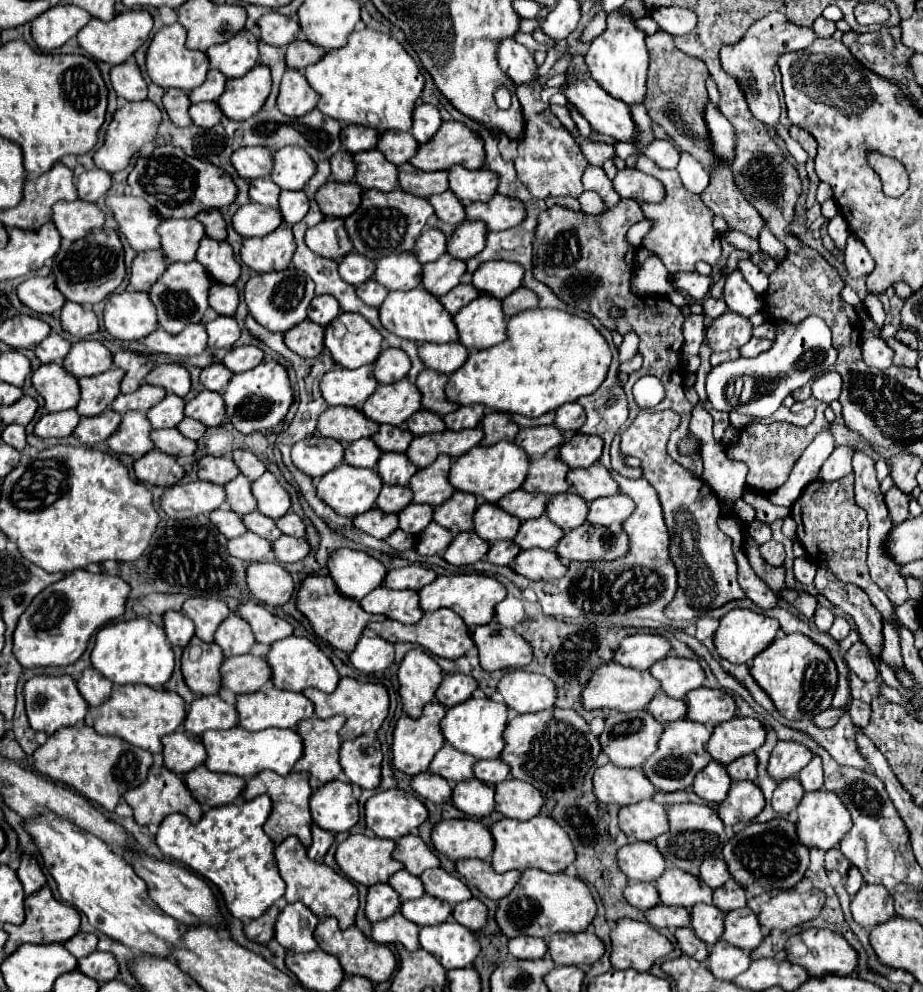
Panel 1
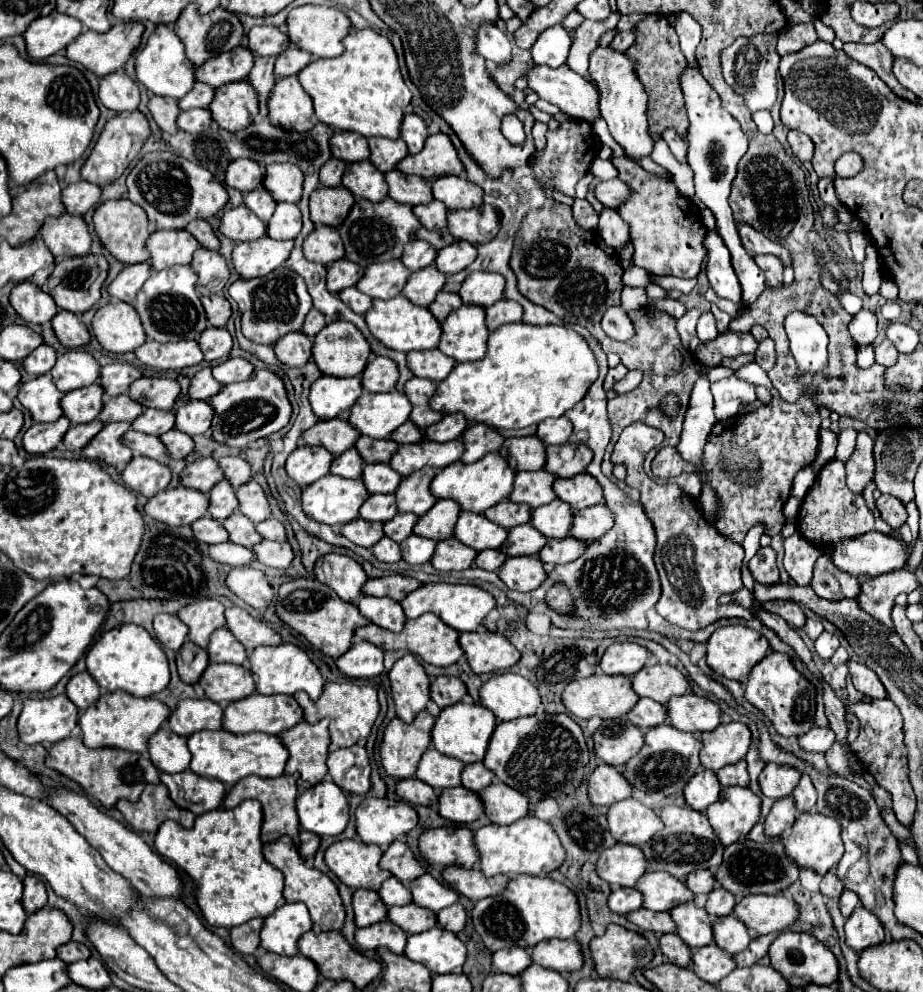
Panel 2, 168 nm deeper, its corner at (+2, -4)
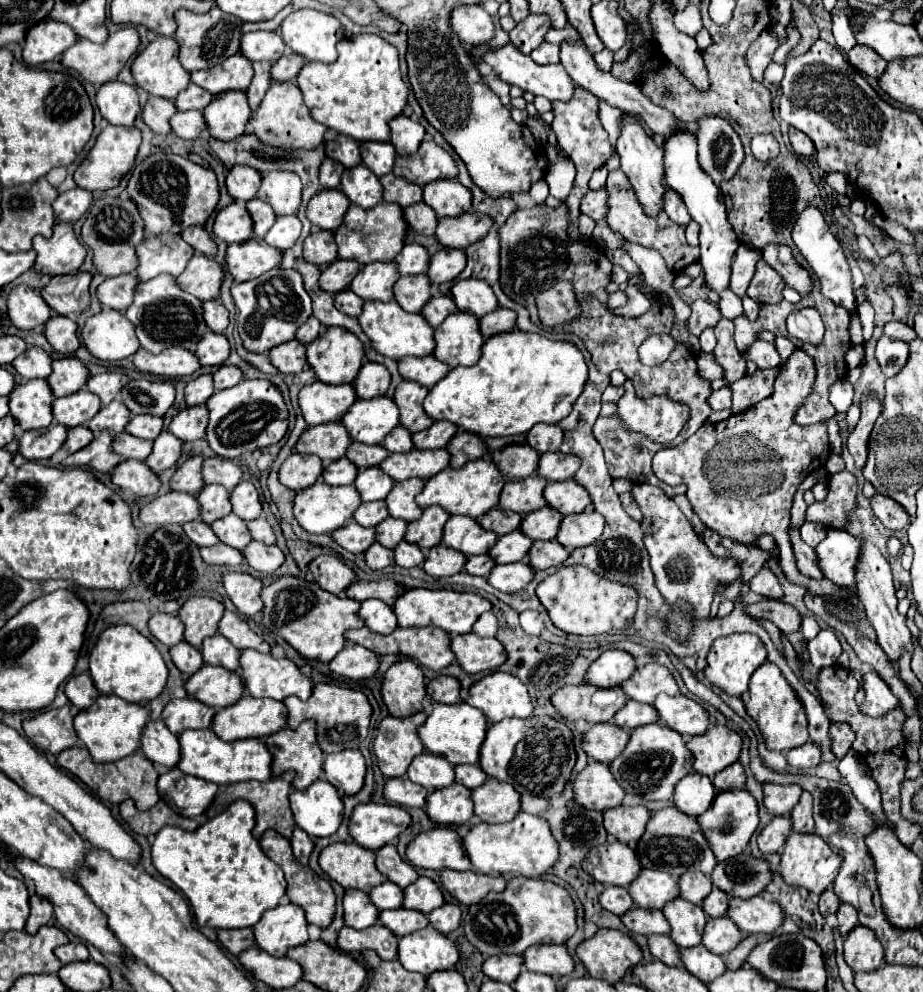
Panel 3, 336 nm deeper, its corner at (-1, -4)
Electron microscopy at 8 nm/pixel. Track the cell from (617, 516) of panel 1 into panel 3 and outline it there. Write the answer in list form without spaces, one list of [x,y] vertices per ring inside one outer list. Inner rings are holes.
[[[586,510],[580,514],[564,516],[556,540],[564,544],[568,550],[574,550],[590,546],[594,540],[602,536],[602,530],[604,530],[604,516],[600,516],[594,510]]]

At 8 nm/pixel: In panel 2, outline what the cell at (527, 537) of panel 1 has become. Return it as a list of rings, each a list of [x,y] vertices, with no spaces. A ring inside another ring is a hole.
[[[523,524],[509,530],[507,544],[503,544],[499,550],[505,552],[507,556],[533,556],[539,554],[545,542],[547,538],[541,536],[541,532],[531,528],[531,524]]]

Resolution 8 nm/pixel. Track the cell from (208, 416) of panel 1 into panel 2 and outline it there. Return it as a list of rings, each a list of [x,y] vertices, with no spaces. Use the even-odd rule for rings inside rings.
[[[191,400],[177,410],[175,428],[187,432],[189,436],[197,436],[209,430],[211,420],[213,420],[213,408],[209,408],[205,400]]]

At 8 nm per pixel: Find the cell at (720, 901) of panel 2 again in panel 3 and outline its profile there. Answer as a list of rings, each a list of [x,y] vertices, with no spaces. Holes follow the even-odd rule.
[[[712,888],[712,892],[710,892],[710,894],[704,898],[704,902],[702,902],[702,910],[704,910],[710,918],[726,916],[728,896],[726,896],[720,888]]]

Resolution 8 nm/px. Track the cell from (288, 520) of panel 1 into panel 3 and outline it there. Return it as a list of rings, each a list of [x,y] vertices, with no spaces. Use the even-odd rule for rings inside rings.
[[[264,516],[248,522],[246,526],[248,526],[248,532],[250,532],[252,540],[264,542],[264,544],[274,544],[274,542],[276,542],[276,536],[274,536],[274,532],[272,532],[272,526],[266,522]]]

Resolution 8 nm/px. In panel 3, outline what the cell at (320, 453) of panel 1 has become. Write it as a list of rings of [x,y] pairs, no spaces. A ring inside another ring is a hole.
[[[294,452],[280,466],[278,480],[286,488],[290,488],[294,492],[300,492],[300,490],[308,488],[310,484],[314,484],[316,480],[320,480],[322,470],[324,468],[322,468],[322,462],[320,462],[318,456],[308,456],[308,454]]]

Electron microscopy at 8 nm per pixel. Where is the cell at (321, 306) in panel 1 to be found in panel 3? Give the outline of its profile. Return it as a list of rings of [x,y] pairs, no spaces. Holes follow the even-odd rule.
[[[308,318],[298,330],[296,330],[296,340],[300,340],[302,344],[310,344],[316,336],[320,334],[320,322],[316,318]]]

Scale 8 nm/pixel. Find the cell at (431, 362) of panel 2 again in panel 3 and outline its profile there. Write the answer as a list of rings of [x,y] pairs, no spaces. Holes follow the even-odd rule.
[[[432,354],[424,358],[402,358],[398,362],[398,372],[404,380],[418,382],[424,388],[432,388],[448,374],[448,366],[436,360]]]

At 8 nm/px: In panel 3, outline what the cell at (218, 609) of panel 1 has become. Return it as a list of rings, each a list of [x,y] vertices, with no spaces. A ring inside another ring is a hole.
[[[194,596],[182,604],[178,616],[184,624],[184,640],[194,648],[200,648],[204,638],[218,632],[218,622],[224,616],[224,606],[214,598]]]

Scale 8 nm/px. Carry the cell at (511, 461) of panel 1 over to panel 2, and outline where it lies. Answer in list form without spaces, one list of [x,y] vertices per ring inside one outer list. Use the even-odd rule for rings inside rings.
[[[493,452],[493,454],[485,454],[481,460],[477,460],[473,464],[461,464],[461,462],[449,464],[441,472],[437,472],[435,480],[431,482],[431,492],[437,498],[451,498],[451,500],[459,502],[461,510],[481,514],[487,508],[505,500],[509,496],[509,492],[513,492],[513,476],[515,476],[515,472],[509,468],[507,460]]]

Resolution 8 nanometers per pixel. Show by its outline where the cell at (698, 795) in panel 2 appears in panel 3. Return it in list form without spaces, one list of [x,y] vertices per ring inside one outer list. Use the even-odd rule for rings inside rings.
[[[690,772],[688,776],[684,776],[674,788],[674,806],[694,818],[706,812],[714,798],[716,790],[712,786],[712,780],[698,772]]]

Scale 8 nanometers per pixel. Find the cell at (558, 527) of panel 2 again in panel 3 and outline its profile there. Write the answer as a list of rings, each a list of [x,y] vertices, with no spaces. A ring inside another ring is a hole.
[[[544,506],[524,516],[520,522],[520,530],[524,530],[530,540],[552,540],[556,538],[560,522],[562,522],[562,514],[550,506]]]

